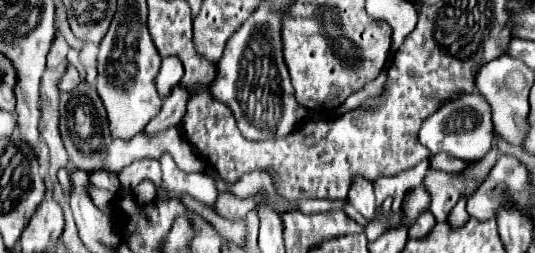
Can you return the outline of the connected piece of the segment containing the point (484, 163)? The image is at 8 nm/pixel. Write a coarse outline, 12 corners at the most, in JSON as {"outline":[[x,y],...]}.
{"outline":[[497,146],[464,170],[466,176],[427,172],[429,210],[437,222],[461,196],[469,198],[499,158]]}

